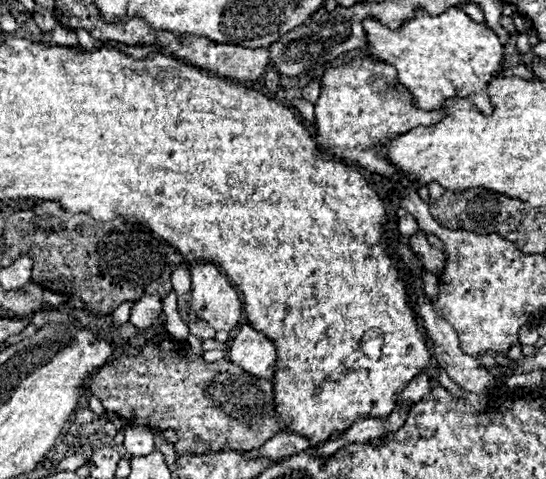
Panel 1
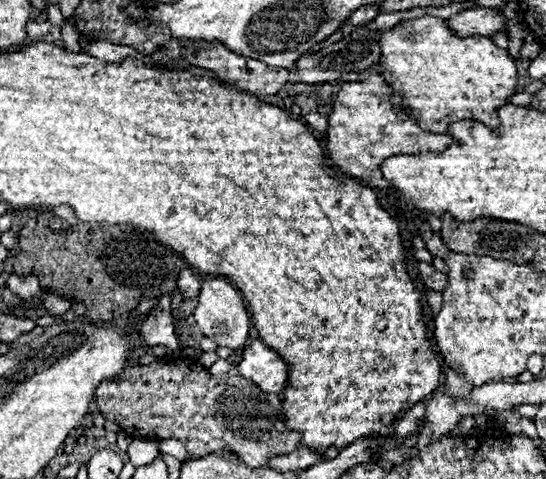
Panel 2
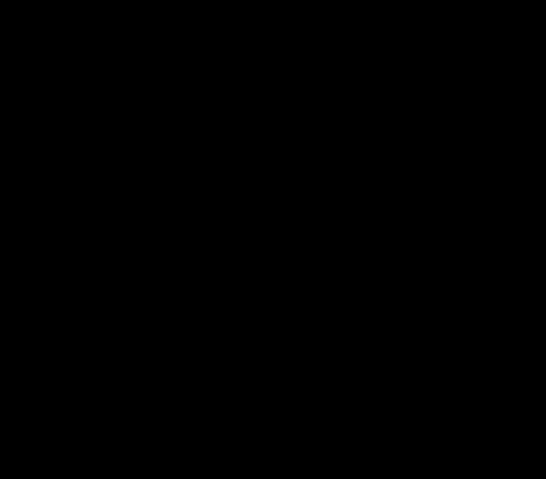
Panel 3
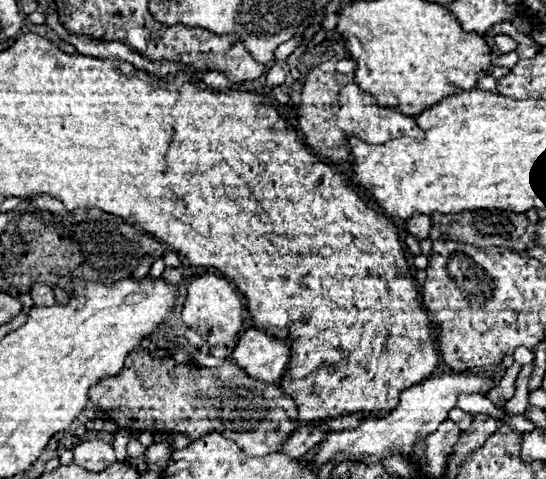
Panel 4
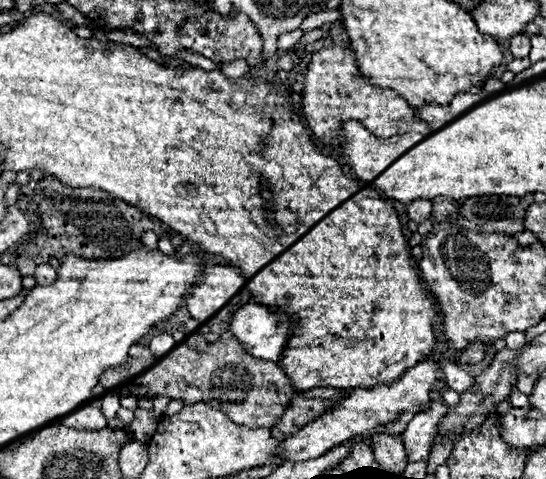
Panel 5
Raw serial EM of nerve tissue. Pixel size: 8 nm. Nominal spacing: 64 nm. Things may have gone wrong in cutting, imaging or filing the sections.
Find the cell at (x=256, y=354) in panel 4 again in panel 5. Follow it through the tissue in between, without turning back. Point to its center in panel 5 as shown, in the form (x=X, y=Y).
(x=265, y=332)

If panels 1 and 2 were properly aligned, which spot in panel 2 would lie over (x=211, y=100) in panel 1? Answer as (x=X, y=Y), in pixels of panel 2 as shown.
(x=228, y=113)

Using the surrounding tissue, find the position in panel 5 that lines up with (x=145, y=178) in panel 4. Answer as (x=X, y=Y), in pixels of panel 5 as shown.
(x=154, y=165)

